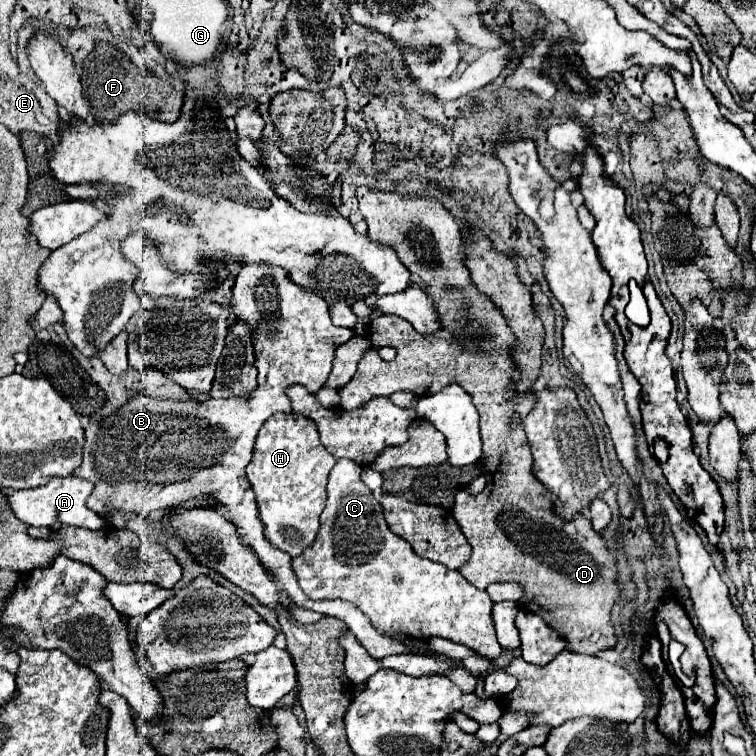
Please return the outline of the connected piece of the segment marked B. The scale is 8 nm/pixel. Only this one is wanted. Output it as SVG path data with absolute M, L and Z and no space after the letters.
M241 265L233 285L233 311L257 333L253 339L257 353L255 365L259 371L257 389L247 397L227 399L229 409L199 409L193 397L173 401L135 393L101 423L89 423L85 429L83 463L71 473L95 485L91 497L87 497L87 507L99 517L107 517L113 511L153 513L173 509L199 495L211 495L215 505L229 509L229 521L237 527L239 539L257 555L263 569L273 575L293 605L347 621L351 633L375 659L405 653L407 649L403 649L399 641L379 635L353 603L341 599L313 601L303 593L291 569L291 557L273 547L263 535L255 495L245 475L261 425L273 413L291 411L291 401L287 401L285 395L287 385L299 383L311 389L311 393L317 393L331 373L335 349L347 343L355 333L333 325L327 303L313 289L293 283L289 271L275 265Z

